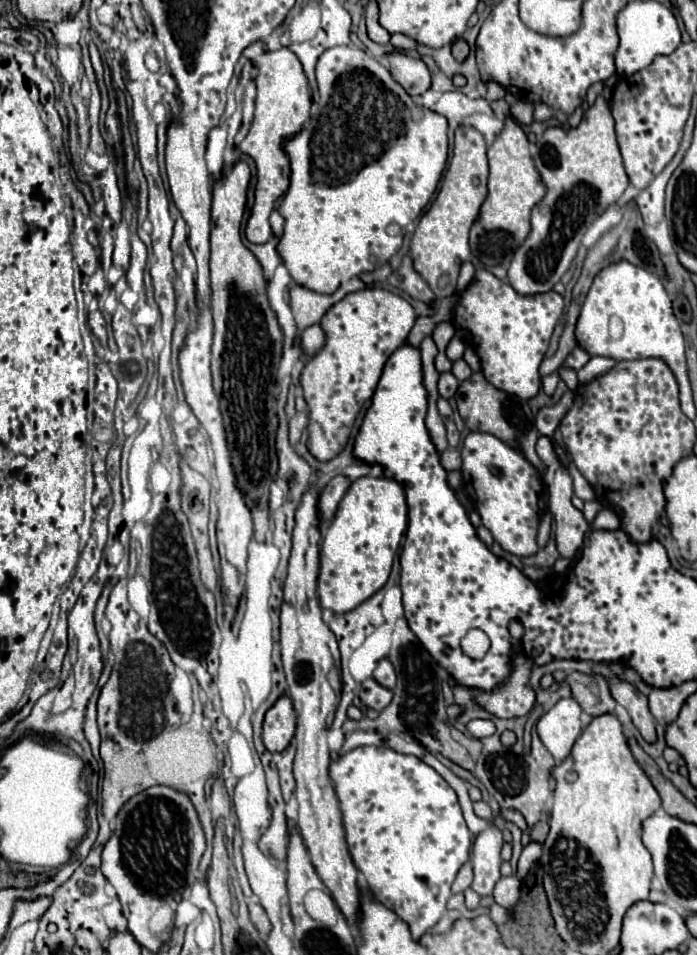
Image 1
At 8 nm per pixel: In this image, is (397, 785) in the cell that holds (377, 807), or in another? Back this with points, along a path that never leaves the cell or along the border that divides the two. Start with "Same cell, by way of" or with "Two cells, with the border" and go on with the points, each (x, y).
Same cell, by way of (389, 788)

